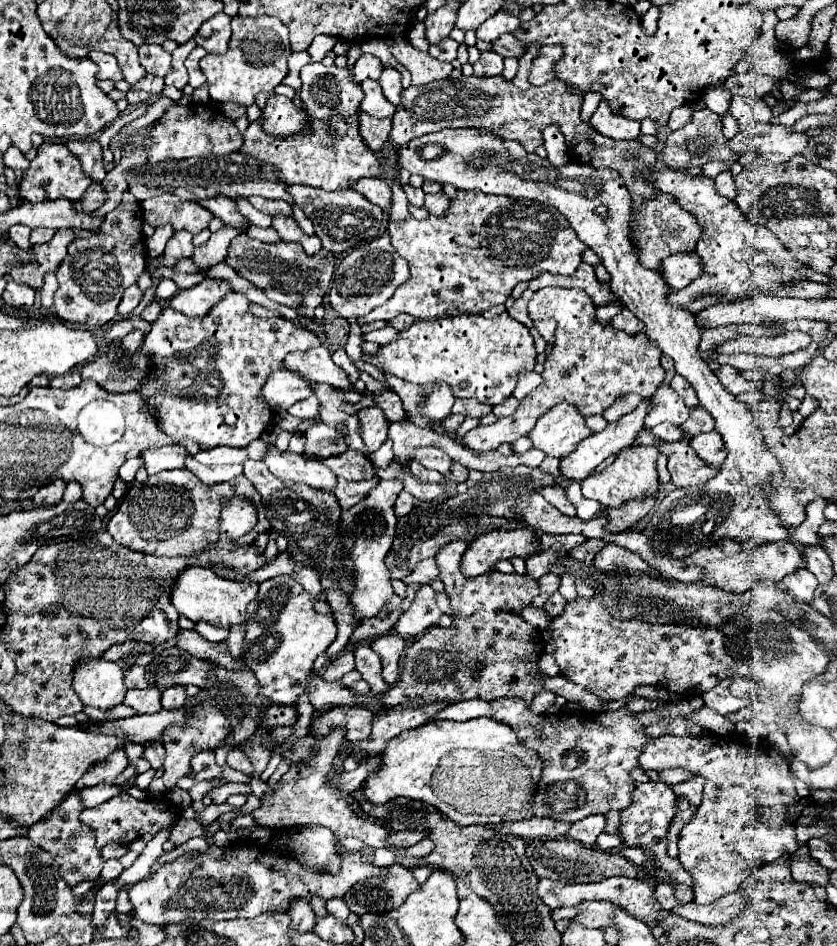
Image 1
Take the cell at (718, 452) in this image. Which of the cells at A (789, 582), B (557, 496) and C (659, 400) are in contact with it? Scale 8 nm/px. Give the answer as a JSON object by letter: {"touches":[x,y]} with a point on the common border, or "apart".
{"A":"apart","B":"apart","C":"apart"}

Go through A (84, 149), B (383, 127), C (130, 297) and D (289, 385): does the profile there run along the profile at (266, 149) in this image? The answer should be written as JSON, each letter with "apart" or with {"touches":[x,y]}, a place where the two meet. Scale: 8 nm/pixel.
{"A":"apart","B":{"touches":[363,137]},"C":"apart","D":"apart"}

